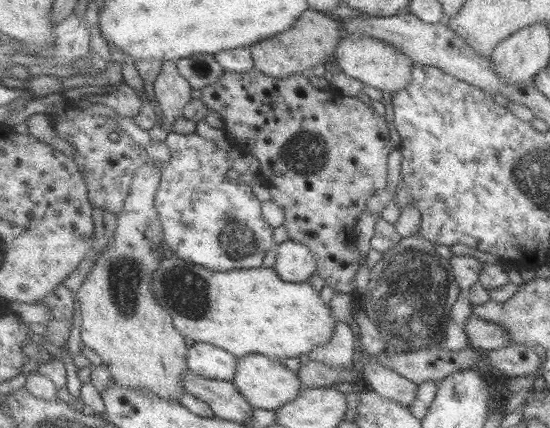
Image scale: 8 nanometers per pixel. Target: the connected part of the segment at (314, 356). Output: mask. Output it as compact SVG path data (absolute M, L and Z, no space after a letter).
M335 321L334 335L331 336L330 343L310 351L308 361L327 367L345 367L355 362L358 350L354 330L347 323Z

